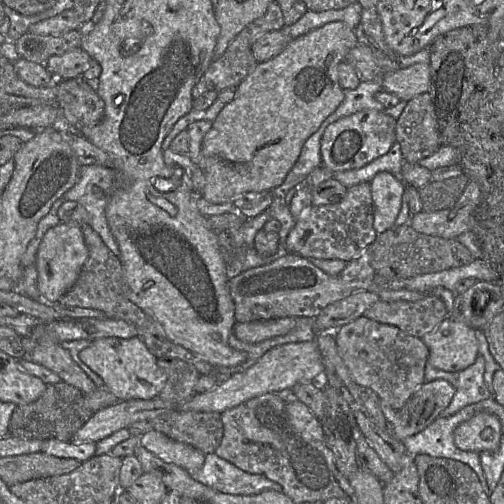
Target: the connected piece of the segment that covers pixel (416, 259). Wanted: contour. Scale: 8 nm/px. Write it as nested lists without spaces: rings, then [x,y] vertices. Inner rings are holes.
[[[408,223],[381,233],[370,248],[372,267],[378,275],[385,278],[404,279],[441,272],[467,265],[474,259],[470,251],[456,239],[422,234]]]

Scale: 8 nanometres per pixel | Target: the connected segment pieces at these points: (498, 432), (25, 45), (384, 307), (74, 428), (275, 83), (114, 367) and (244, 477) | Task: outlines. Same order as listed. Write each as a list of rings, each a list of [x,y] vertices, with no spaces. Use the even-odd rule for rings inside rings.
[[[480,412],[461,423],[454,431],[454,443],[463,451],[482,453],[496,451],[503,435],[499,418]]]
[[[71,30],[59,35],[39,35],[27,32],[15,41],[20,58],[45,64],[53,55],[61,55],[74,48],[81,48],[83,32]]]
[[[427,295],[414,302],[380,299],[364,313],[369,319],[395,326],[417,338],[432,332],[449,315],[444,301],[433,295]]]
[[[62,381],[46,386],[44,393],[34,402],[16,405],[9,420],[8,435],[26,440],[71,441],[93,415],[94,412],[86,404],[85,395],[76,387]]]
[[[335,21],[293,38],[281,53],[259,62],[238,84],[234,98],[222,108],[203,138],[206,182],[201,196],[221,204],[234,202],[249,192],[274,190],[281,185],[298,160],[306,140],[343,101],[344,89],[338,81],[337,67],[357,44],[354,29],[342,21]]]
[[[140,337],[97,339],[79,353],[79,359],[102,378],[104,388],[119,401],[153,399],[166,384],[166,371],[157,364],[157,357],[148,350]]]
[[[215,453],[205,455],[200,469],[188,472],[194,480],[226,494],[257,495],[267,490],[283,491],[278,483],[263,475],[245,472]]]

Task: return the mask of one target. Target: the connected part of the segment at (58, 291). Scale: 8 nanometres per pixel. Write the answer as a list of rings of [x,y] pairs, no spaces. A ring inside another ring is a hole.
[[[60,222],[44,235],[36,256],[37,288],[46,303],[57,304],[59,299],[77,281],[88,259],[82,227],[74,223]]]

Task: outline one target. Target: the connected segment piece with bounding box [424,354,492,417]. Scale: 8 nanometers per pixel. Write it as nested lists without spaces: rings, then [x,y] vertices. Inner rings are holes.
[[[480,354],[475,362],[459,372],[447,372],[433,367],[428,361],[425,365],[425,383],[442,379],[455,388],[455,394],[449,406],[439,417],[451,416],[466,406],[492,398],[484,382],[485,359]]]

